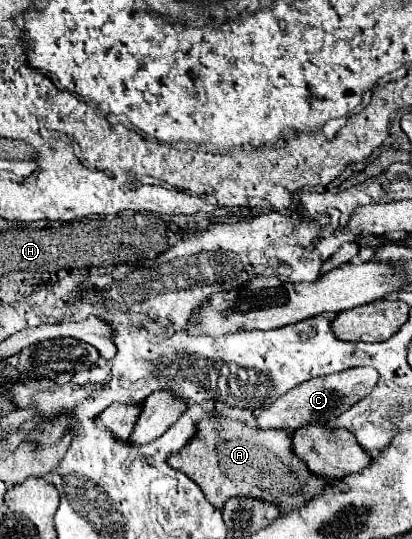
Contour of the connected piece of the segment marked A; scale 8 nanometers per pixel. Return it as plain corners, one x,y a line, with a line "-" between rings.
225,416
199,420
193,440
187,442
187,448
171,454
167,464
199,484
207,500
217,508
223,508
229,496
253,496
279,504
281,514
285,514
317,496
327,484
323,478
311,474
291,452
291,436
285,430
253,428
241,420

